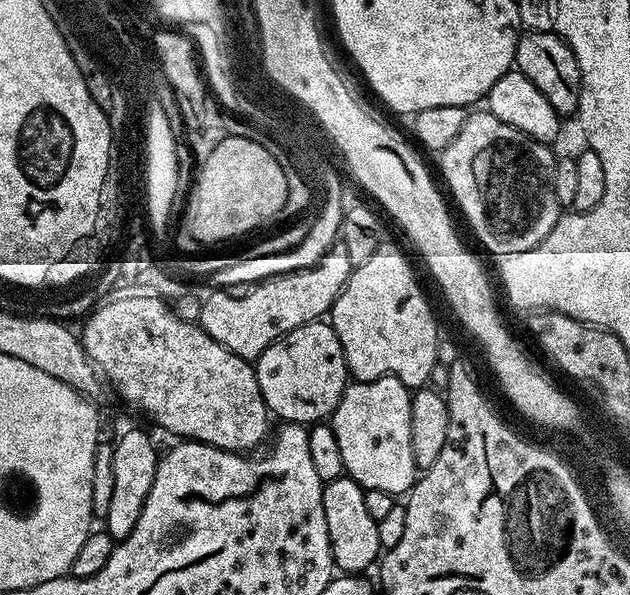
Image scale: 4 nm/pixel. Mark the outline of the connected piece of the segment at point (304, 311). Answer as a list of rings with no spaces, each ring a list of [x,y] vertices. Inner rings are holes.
[[[337,242],[320,263],[261,280],[259,284],[241,291],[244,292],[241,296],[235,296],[232,290],[210,291],[209,296],[203,297],[198,323],[210,338],[214,338],[214,342],[226,346],[226,350],[238,354],[238,358],[255,362],[274,341],[282,339],[290,330],[327,317],[353,267],[346,254],[346,246]]]

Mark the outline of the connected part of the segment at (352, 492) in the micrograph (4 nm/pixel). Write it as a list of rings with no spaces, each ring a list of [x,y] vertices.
[[[347,474],[337,480],[327,481],[322,494],[322,506],[326,510],[326,530],[330,534],[330,550],[333,565],[344,574],[364,574],[367,568],[381,559],[382,549],[378,538],[377,520],[370,518],[366,510],[366,489]]]

